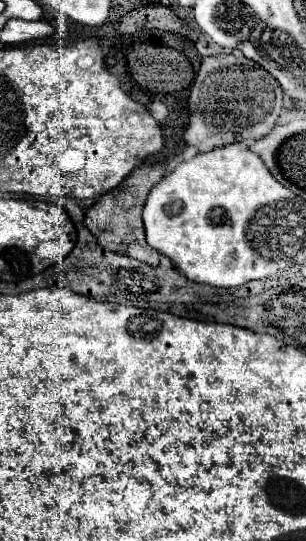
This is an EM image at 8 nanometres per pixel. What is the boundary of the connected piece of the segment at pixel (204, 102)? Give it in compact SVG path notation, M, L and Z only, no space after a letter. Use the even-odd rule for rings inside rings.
M242 54L208 56L202 60L188 96L188 124L184 142L196 146L198 152L208 152L240 140L260 140L272 130L282 108L282 88L256 62Z

